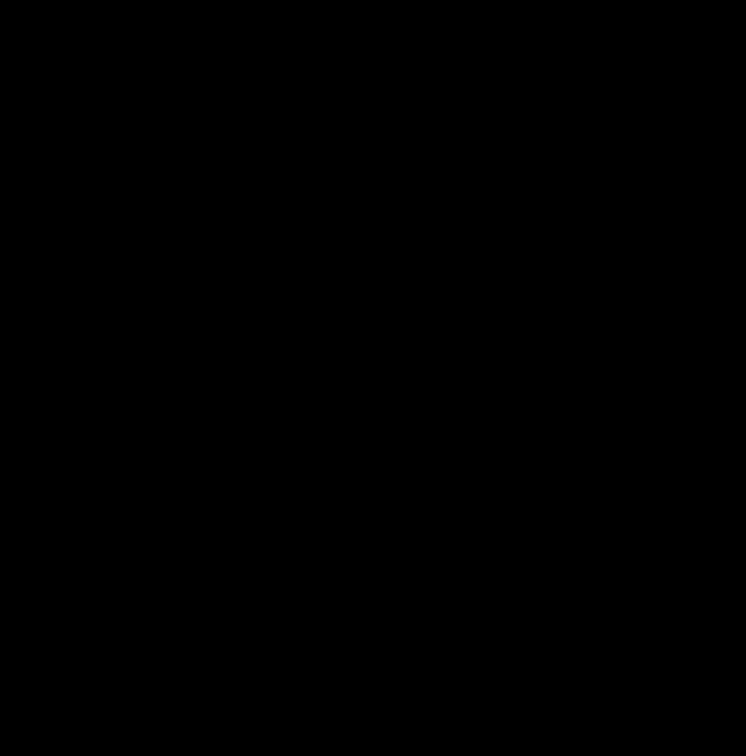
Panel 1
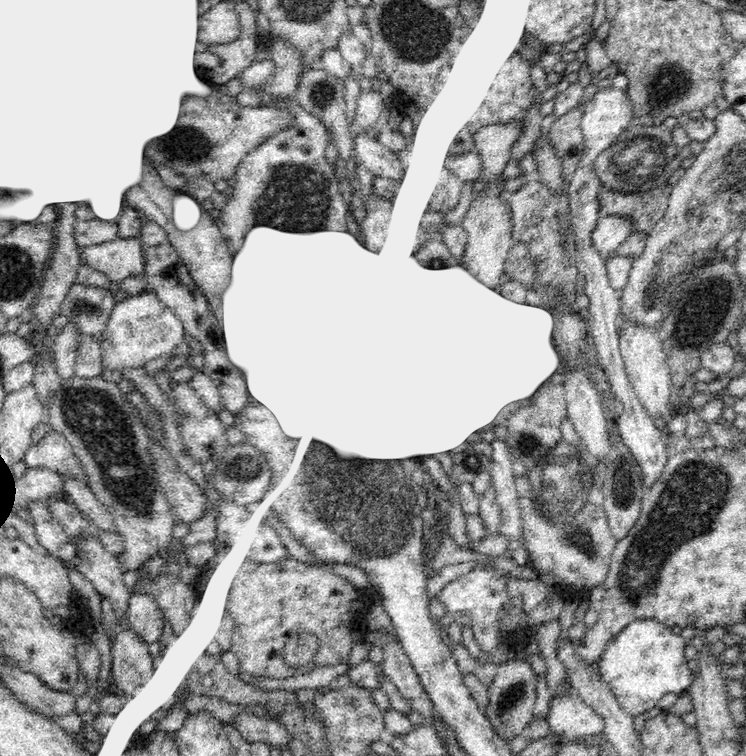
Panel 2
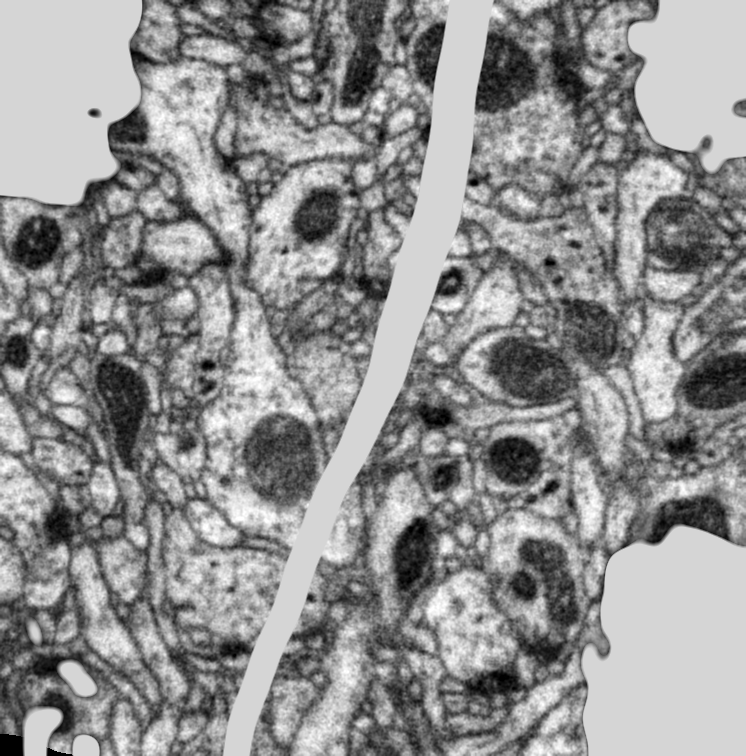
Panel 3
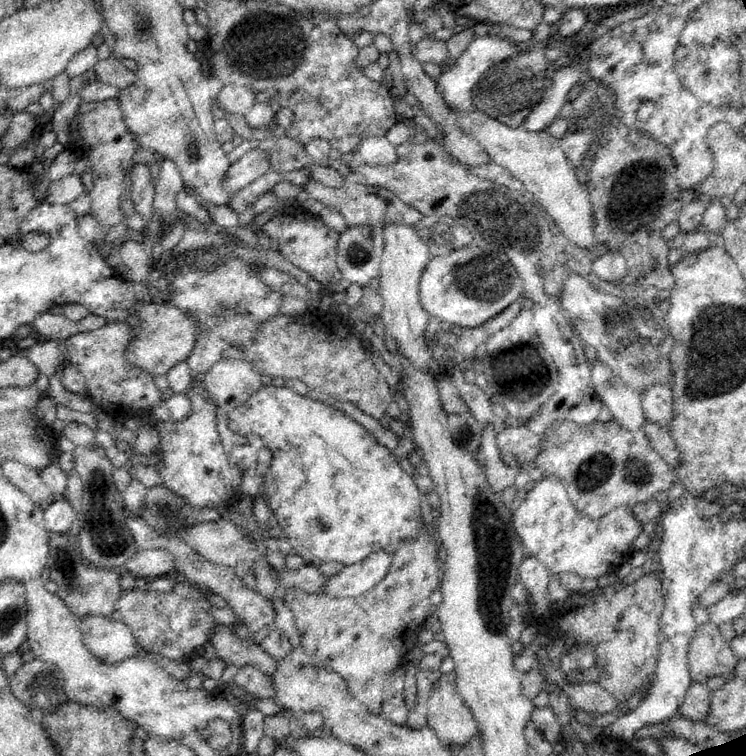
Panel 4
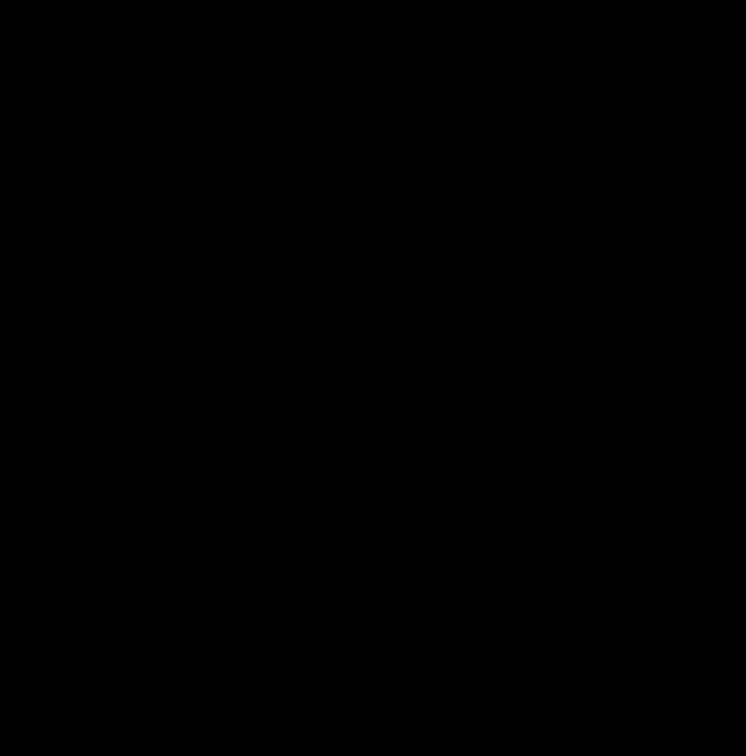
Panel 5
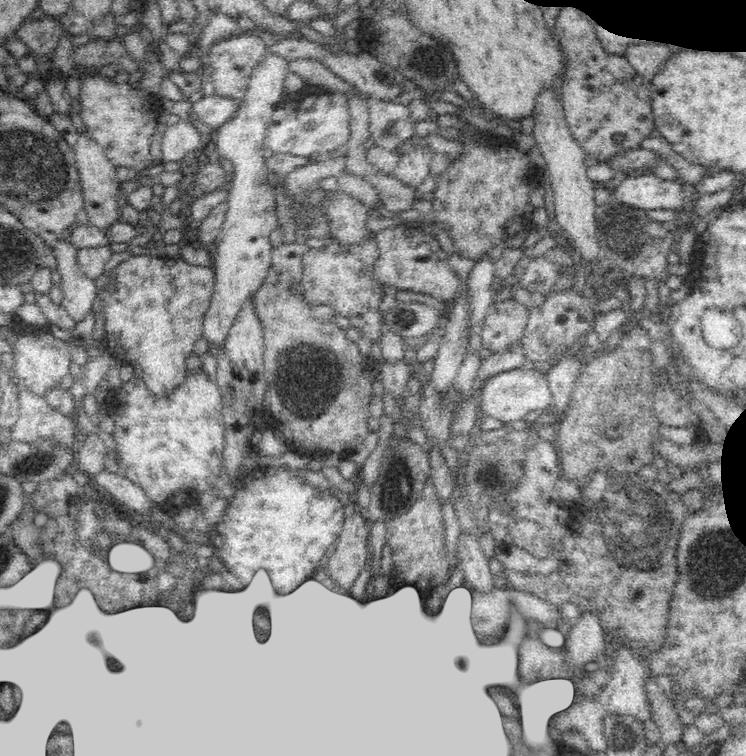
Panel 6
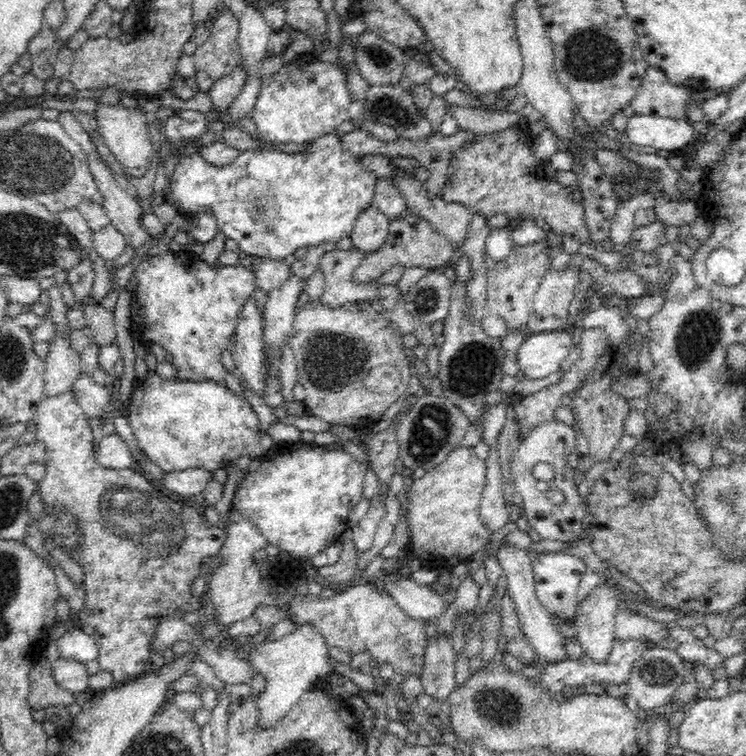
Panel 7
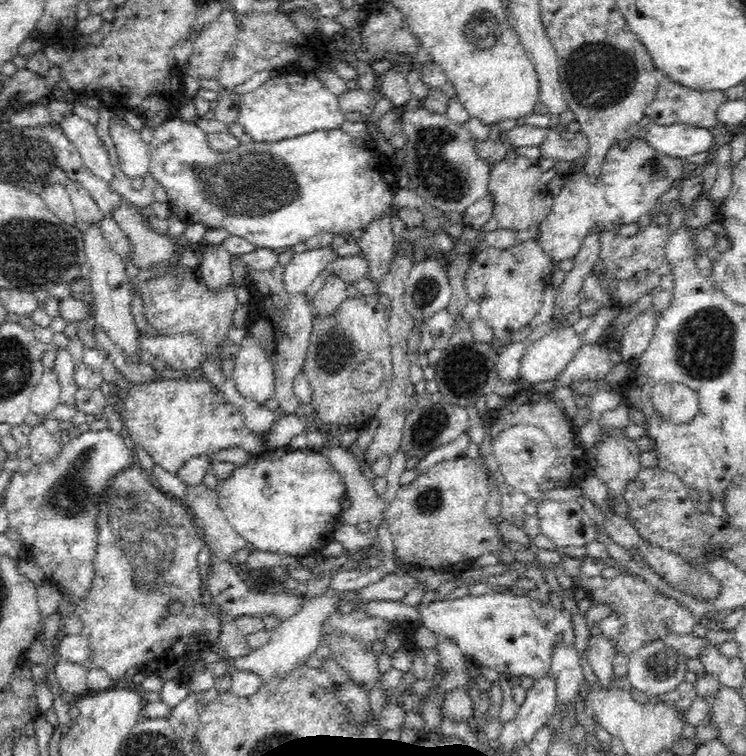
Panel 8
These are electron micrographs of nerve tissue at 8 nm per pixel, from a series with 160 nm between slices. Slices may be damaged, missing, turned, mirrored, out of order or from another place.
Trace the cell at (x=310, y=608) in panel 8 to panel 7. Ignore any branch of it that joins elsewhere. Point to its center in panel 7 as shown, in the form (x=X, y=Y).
(x=291, y=665)

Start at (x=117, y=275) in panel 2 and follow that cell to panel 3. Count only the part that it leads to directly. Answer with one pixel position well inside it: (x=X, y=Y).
(x=185, y=246)

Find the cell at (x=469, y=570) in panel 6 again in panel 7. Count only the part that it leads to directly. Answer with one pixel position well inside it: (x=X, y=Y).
(x=539, y=628)

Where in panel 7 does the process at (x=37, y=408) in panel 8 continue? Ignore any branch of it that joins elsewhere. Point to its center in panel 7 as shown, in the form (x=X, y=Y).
(x=62, y=365)

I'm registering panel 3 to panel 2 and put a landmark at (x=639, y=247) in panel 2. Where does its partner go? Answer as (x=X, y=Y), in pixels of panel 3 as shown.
(x=680, y=314)

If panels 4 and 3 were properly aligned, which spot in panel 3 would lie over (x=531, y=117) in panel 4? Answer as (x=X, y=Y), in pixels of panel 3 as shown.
(x=680, y=278)

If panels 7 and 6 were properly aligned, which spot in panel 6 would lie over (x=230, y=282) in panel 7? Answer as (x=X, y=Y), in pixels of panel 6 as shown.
(x=209, y=287)

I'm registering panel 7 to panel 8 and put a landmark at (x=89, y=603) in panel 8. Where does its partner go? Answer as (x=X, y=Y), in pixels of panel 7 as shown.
(x=97, y=607)

